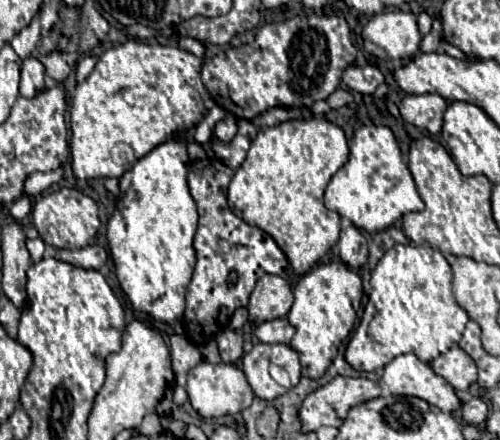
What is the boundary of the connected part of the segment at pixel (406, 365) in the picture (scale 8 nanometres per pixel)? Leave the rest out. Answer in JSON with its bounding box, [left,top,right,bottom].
[383,353,461,413]

